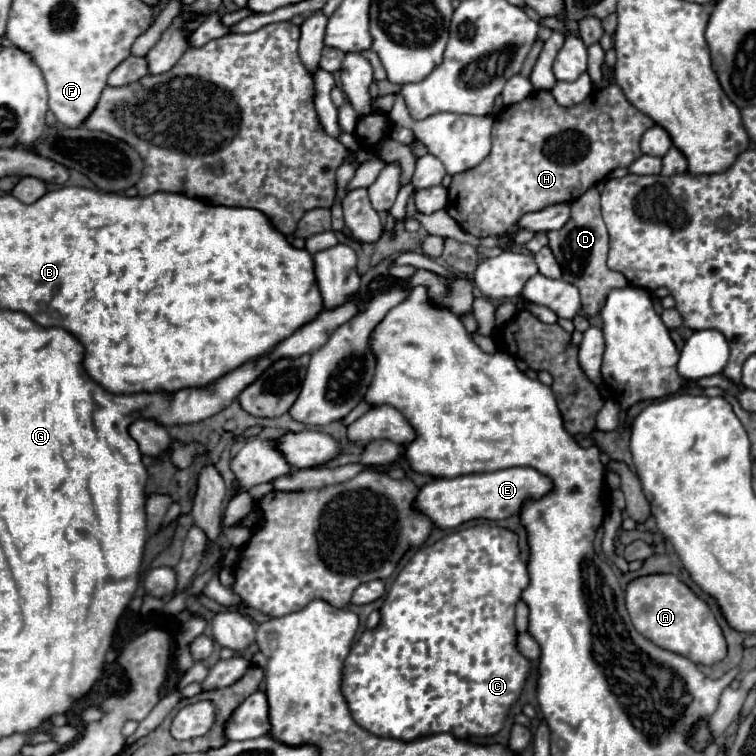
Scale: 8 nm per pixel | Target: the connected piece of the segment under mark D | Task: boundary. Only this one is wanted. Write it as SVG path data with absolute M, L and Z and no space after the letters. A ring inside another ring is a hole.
M592 186L572 204L572 214L566 226L548 232L548 238L550 238L550 250L554 252L562 268L562 278L580 290L582 310L586 312L586 316L594 316L600 312L602 302L606 302L606 294L610 294L610 290L628 286L626 278L620 272L614 272L606 266L608 230L600 216L600 194L596 186Z

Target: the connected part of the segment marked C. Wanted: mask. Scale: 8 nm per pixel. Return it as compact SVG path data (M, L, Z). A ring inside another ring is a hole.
M478 524L478 526L470 526L470 528L462 528L456 532L450 532L448 536L440 538L438 542L434 542L432 546L418 550L408 564L400 570L400 574L396 576L382 608L380 608L380 622L376 628L366 630L360 640L350 648L350 654L344 660L344 668L342 668L342 694L348 702L350 714L354 718L354 722L358 722L358 726L362 726L364 730L372 732L374 736L380 738L394 738L394 740L402 740L402 742L412 742L418 740L422 736L432 736L432 734L440 734L440 732L448 732L454 734L454 738L484 738L484 736L494 736L502 730L504 720L510 712L510 708L514 706L514 702L520 698L524 682L532 670L532 664L528 658L524 658L520 654L520 650L516 648L516 636L518 630L514 626L514 608L516 602L522 596L522 590L528 586L530 578L528 578L528 570L526 564L520 560L520 548L518 548L518 536L516 532L508 530L508 528L500 528L500 526L488 526L488 524Z

